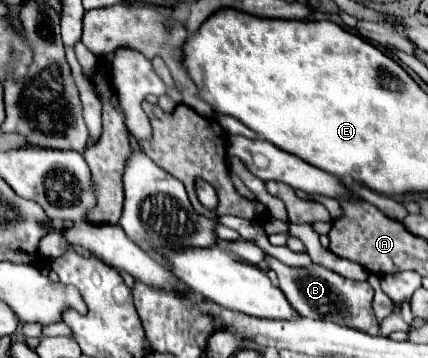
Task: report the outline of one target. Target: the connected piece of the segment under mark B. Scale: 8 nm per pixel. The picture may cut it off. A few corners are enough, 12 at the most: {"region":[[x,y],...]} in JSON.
{"region":[[269,255],[301,317],[379,333],[373,289],[323,265]]}

